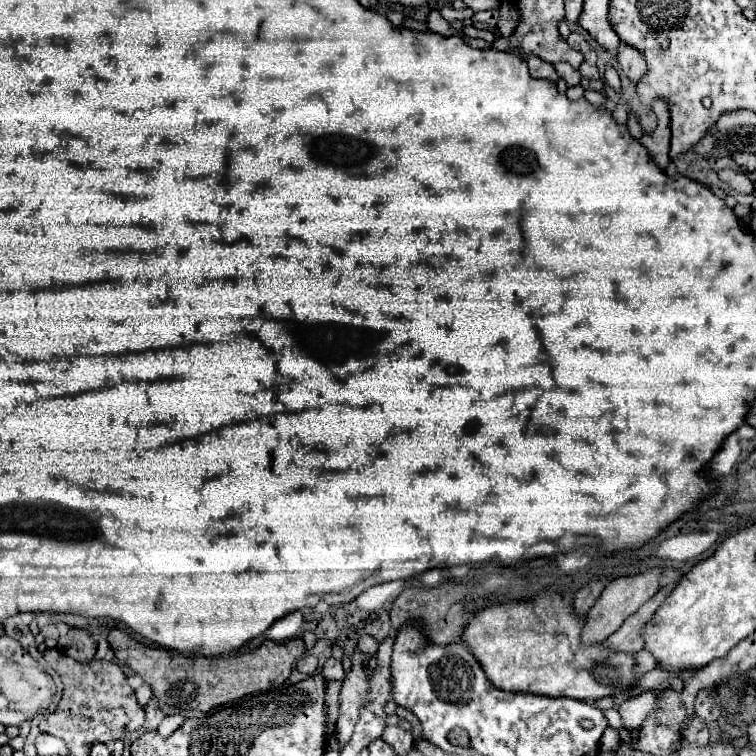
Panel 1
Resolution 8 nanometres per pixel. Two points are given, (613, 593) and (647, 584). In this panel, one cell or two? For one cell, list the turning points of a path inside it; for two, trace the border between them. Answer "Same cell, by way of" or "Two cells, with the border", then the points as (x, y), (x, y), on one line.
Same cell, by way of (630, 589)

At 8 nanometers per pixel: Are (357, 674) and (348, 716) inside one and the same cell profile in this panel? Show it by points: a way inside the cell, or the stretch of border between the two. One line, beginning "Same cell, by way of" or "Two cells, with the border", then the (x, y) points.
Same cell, by way of (350, 694)

